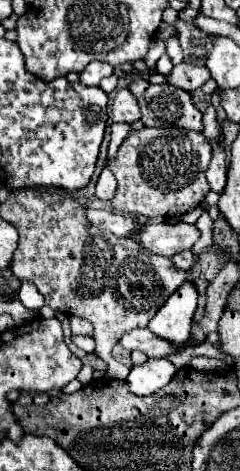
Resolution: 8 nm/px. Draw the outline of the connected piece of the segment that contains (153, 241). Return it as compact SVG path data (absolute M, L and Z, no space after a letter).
M140 224L128 238L140 242L148 252L160 256L174 256L182 250L190 250L200 238L200 232L192 224Z

